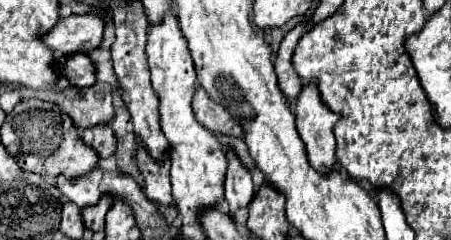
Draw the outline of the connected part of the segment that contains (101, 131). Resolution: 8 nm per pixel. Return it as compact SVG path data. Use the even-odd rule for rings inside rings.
M98 125L98 127L86 129L82 133L82 141L88 147L92 147L100 159L106 159L116 151L116 137L108 125Z

